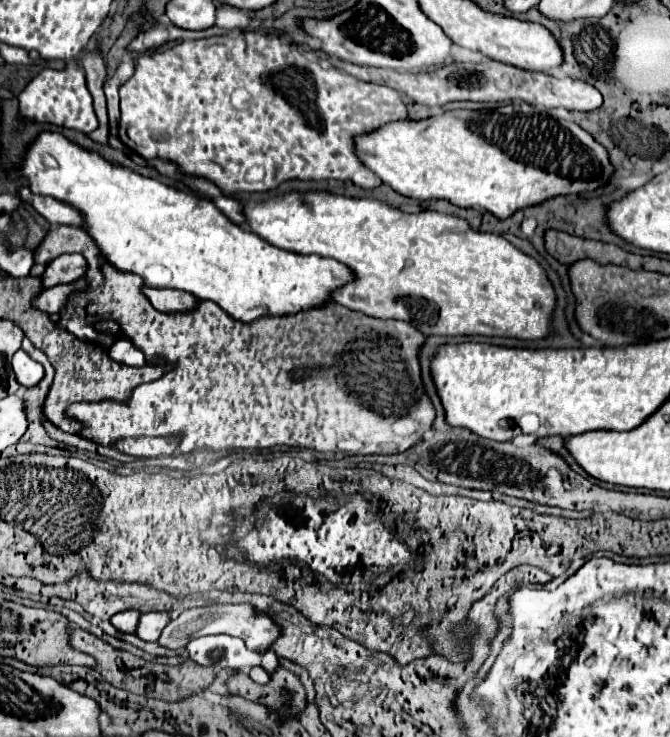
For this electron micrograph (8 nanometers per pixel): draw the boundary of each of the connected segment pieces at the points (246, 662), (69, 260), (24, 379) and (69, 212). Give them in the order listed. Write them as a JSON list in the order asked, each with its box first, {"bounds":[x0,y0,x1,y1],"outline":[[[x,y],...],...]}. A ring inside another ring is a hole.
[{"bounds":[188,635,279,675],"outline":[[[210,635],[192,639],[188,645],[188,657],[204,667],[230,667],[230,669],[252,669],[254,666],[262,666],[269,675],[279,665],[279,659],[273,649],[261,654],[256,651],[248,651],[242,639],[230,637],[230,635]]]},{"bounds":[42,255,88,289],"outline":[[[60,255],[50,265],[46,265],[42,283],[46,289],[60,283],[72,283],[84,275],[86,267],[88,263],[84,263],[82,255]]]},{"bounds":[12,349,44,389],"outline":[[[22,349],[14,353],[14,359],[12,359],[12,369],[14,369],[14,375],[16,375],[16,381],[30,389],[30,387],[36,387],[42,377],[44,377],[44,367],[40,363],[36,363],[34,359],[30,359]]]},{"bounds":[18,185,84,227],"outline":[[[24,185],[18,189],[20,197],[30,204],[42,217],[46,217],[52,225],[78,225],[84,227],[84,217],[72,205],[58,201],[50,196],[32,195]]]}]

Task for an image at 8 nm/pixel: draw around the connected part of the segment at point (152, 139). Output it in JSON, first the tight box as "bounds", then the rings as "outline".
{"bounds":[118,29,410,193],"outline":[[[234,29],[226,35],[220,37],[206,37],[206,39],[196,39],[196,41],[180,41],[174,47],[166,51],[154,51],[154,53],[144,53],[136,59],[136,73],[120,87],[120,123],[118,123],[118,137],[120,141],[134,151],[136,155],[144,159],[162,159],[168,163],[178,165],[180,173],[184,175],[200,175],[212,183],[216,183],[224,193],[234,193],[234,191],[248,191],[248,193],[264,193],[264,191],[274,191],[280,183],[288,179],[300,179],[300,181],[326,181],[326,179],[336,179],[336,181],[352,181],[354,185],[362,189],[376,189],[382,185],[376,173],[372,173],[356,155],[354,139],[358,135],[372,133],[386,123],[400,121],[400,119],[410,119],[408,109],[402,103],[402,97],[398,91],[376,85],[376,83],[364,83],[358,81],[340,69],[328,67],[322,69],[320,63],[304,59],[300,53],[296,53],[290,45],[290,41],[284,41],[280,35],[268,35],[260,31],[244,31],[244,29]]]}

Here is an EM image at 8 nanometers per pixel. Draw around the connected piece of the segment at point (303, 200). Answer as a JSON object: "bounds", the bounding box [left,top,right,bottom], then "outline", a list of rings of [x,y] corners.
{"bounds":[244,191,556,341],"outline":[[[326,191],[286,193],[286,195],[280,195],[280,197],[272,197],[264,203],[248,201],[244,205],[244,213],[246,213],[246,219],[248,219],[246,229],[250,229],[252,233],[270,241],[272,245],[276,245],[280,249],[302,253],[302,255],[312,255],[314,253],[314,255],[320,255],[320,257],[332,257],[332,259],[348,265],[356,273],[356,281],[348,283],[346,287],[340,287],[334,293],[334,299],[336,299],[336,303],[340,303],[340,305],[344,305],[352,311],[360,311],[364,315],[374,315],[376,319],[408,321],[410,325],[420,329],[424,335],[440,335],[440,337],[482,335],[482,337],[510,337],[510,339],[522,339],[522,341],[536,341],[536,339],[544,339],[544,337],[554,335],[552,315],[554,315],[554,307],[556,307],[556,291],[554,291],[554,285],[550,283],[546,271],[540,267],[540,263],[534,257],[516,249],[502,235],[472,231],[464,219],[458,219],[454,215],[444,215],[444,213],[436,213],[436,211],[434,211],[434,215],[408,215],[408,213],[402,213],[394,207],[388,207],[388,205],[376,201],[376,199],[350,199],[350,197],[332,195],[332,193],[326,193]]]}

